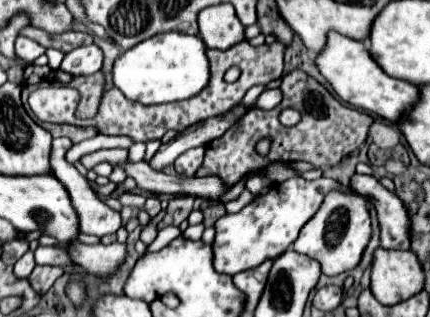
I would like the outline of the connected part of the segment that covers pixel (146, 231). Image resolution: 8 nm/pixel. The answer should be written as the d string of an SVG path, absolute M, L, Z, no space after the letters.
M163 209L162 212L160 212L155 218L150 220L147 226L143 227L140 235L140 240L144 242L146 245L151 244L156 238L158 233L157 225L160 222L160 220L163 219L165 214L166 209Z

